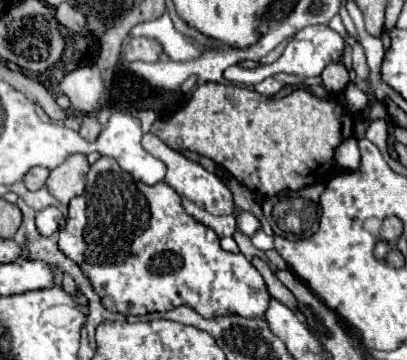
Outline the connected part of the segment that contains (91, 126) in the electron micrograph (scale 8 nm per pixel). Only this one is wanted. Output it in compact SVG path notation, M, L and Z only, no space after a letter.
M84 115L82 117L82 123L80 123L80 135L86 139L86 141L96 141L98 135L102 131L102 125L96 121L94 115Z

